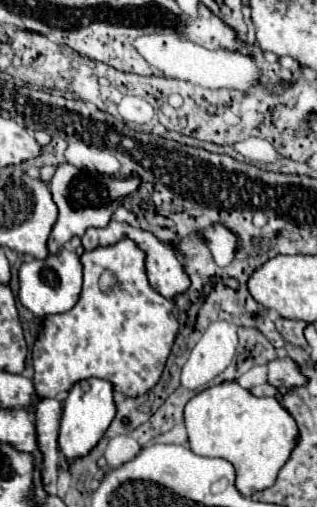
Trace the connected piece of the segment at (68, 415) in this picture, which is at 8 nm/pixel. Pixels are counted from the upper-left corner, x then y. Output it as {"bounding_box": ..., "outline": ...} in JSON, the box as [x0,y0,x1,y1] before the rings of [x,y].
{"bounding_box":[58,378,116,460],"outline":[[[100,378],[80,380],[70,388],[70,392],[62,404],[60,436],[58,436],[58,444],[68,460],[88,454],[98,444],[98,440],[104,436],[106,428],[110,426],[112,418],[116,416],[116,406],[114,406],[112,396],[114,396],[112,384],[106,380],[100,380]]]}

